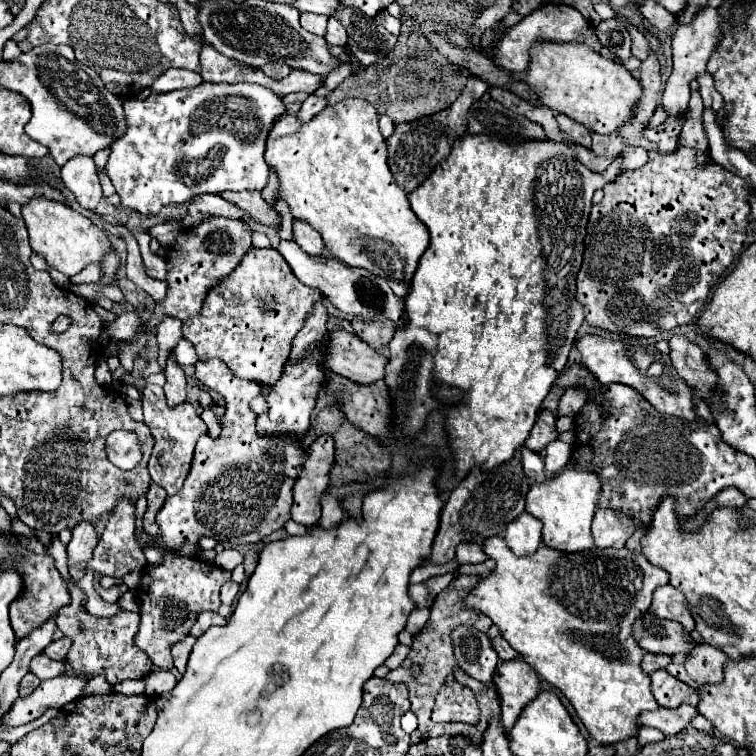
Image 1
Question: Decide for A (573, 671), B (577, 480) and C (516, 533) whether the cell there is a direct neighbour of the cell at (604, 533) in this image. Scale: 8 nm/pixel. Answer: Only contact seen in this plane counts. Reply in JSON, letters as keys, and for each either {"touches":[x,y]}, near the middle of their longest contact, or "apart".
{"A":{"touches":[609,547]},"B":{"touches":[590,527]},"C":"apart"}

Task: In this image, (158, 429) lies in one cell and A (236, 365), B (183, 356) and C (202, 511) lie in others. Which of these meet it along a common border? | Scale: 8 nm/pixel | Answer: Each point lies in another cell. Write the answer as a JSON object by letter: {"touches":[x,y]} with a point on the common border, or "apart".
{"A":"apart","B":"apart","C":{"touches":[191,466]}}

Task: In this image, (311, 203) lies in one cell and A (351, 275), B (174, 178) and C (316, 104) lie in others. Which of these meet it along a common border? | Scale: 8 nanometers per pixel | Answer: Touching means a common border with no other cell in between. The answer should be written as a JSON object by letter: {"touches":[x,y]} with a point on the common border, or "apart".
{"A":{"touches":[371,272]},"B":{"touches":[266,140]},"C":{"touches":[311,117]}}

